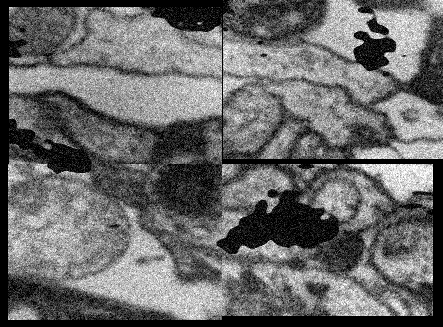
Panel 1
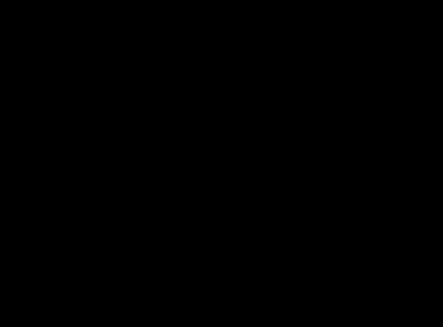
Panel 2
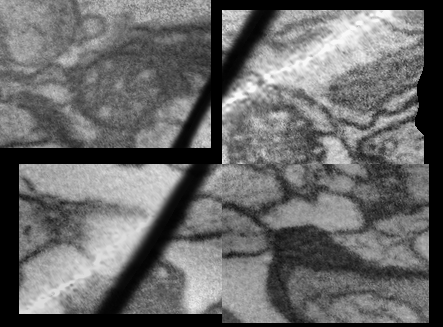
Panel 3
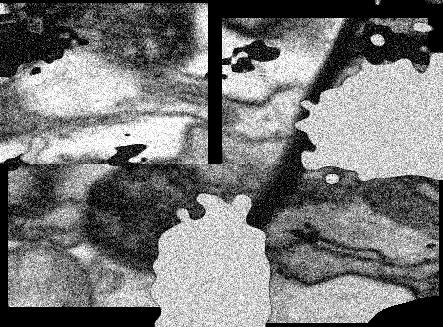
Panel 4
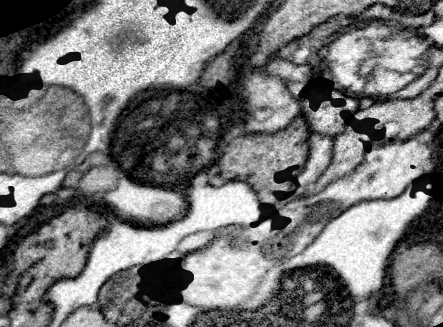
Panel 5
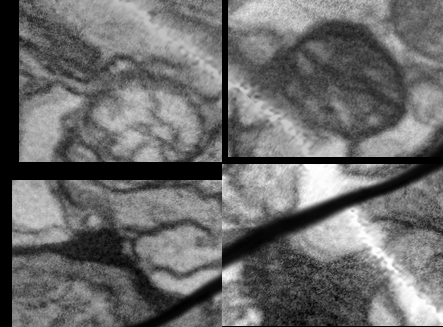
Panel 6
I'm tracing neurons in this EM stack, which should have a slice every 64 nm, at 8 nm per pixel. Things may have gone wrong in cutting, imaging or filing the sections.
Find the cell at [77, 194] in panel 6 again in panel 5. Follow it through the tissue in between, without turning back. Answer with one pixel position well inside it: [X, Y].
[396, 118]

